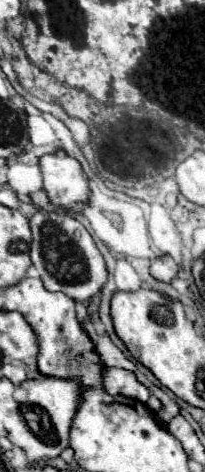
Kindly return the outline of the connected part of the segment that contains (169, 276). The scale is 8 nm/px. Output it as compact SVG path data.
M161 256L161 258L151 260L151 274L157 280L171 282L177 276L177 272L179 272L179 266L177 266L177 262L171 256Z

